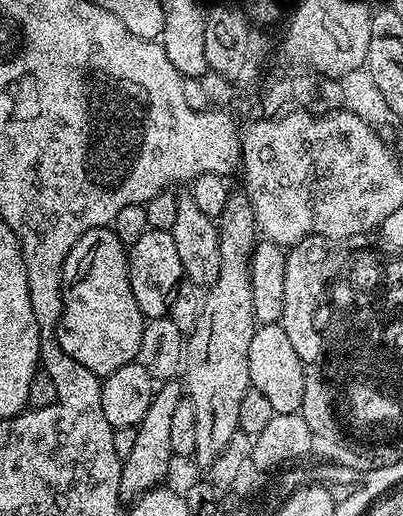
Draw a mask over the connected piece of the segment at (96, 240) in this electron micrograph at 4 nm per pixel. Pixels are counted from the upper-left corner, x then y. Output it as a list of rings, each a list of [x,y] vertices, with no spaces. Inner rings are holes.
[[[112,228],[92,229],[87,231],[71,247],[61,272],[61,321],[55,330],[55,340],[67,357],[75,363],[83,363],[87,371],[96,373],[104,379],[109,374],[119,371],[119,367],[134,364],[138,360],[140,344],[147,318],[139,311],[135,295],[131,291],[129,278],[129,259],[127,247],[113,234]]]

